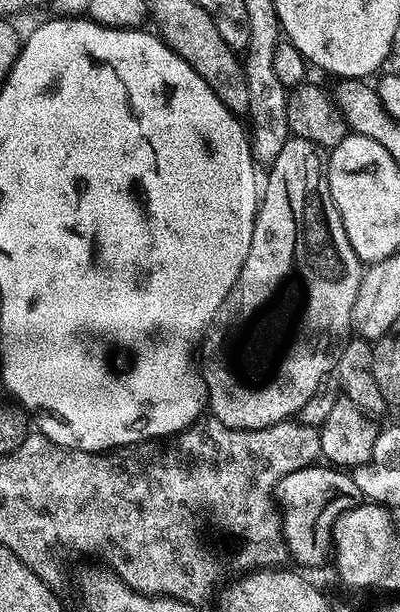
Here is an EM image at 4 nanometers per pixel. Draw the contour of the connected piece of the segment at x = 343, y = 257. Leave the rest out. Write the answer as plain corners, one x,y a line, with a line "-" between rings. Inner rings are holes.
291,136
274,162
279,170
283,170
289,196
293,200
291,258
299,262
299,270
303,270
303,278
307,278
311,306
307,306
307,318
303,318
299,342
295,342
295,350
291,350
291,358
287,358
287,366
283,366
283,374
279,374
279,382
275,382
275,386
263,386
263,390
251,390
251,386
208,387
210,413
221,420
221,424
238,430
260,430
294,419
299,410
316,397
315,393
326,380
327,373
336,369
337,351
344,341
342,338
347,330
349,334
352,329
351,313
364,272
331,199
324,151
309,140

